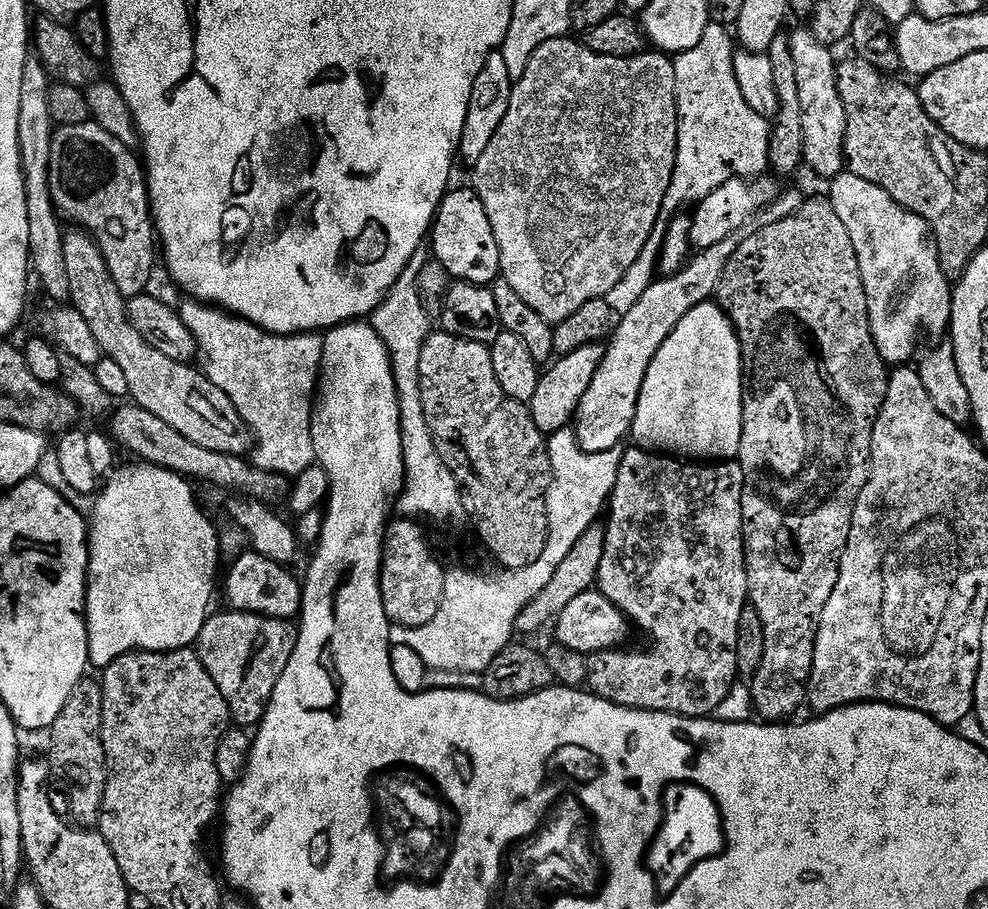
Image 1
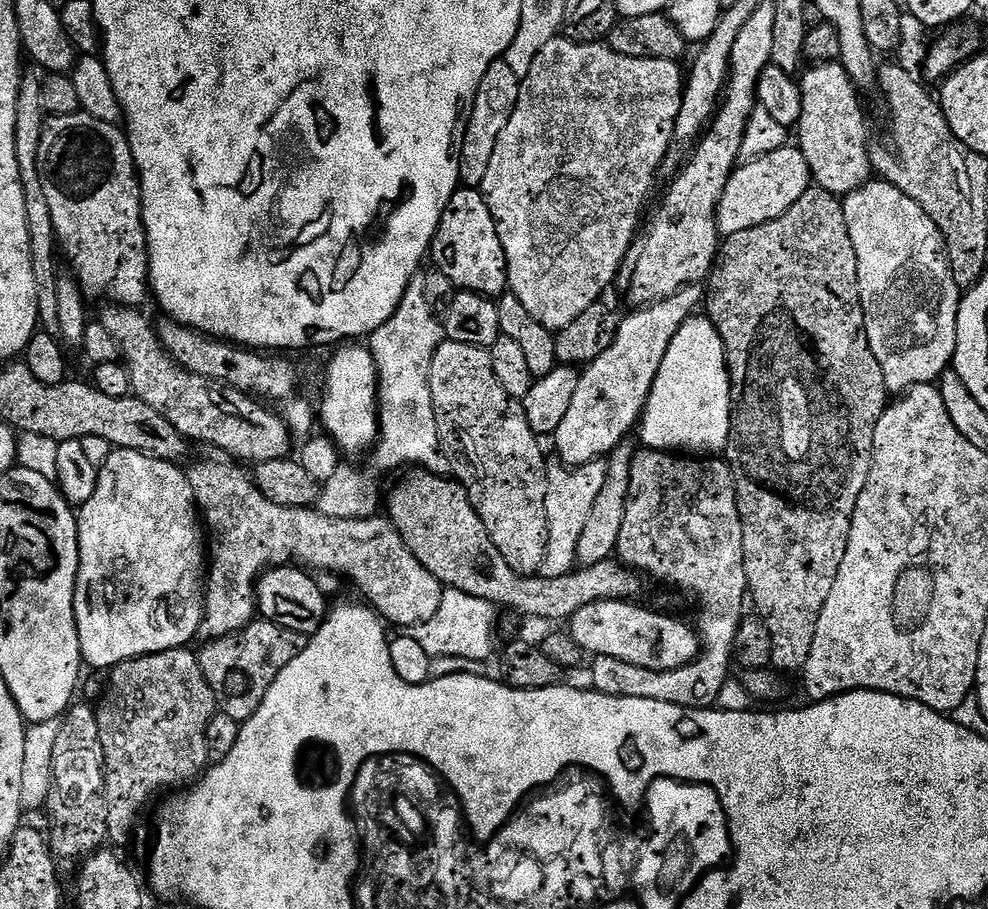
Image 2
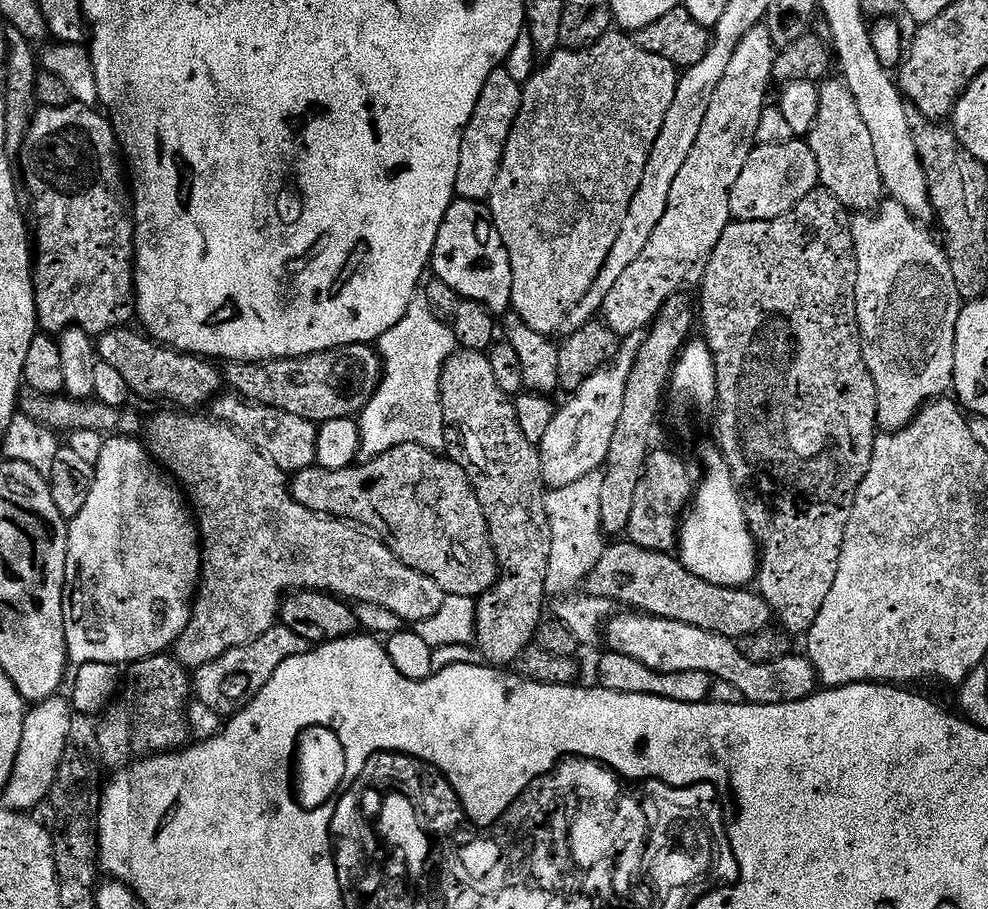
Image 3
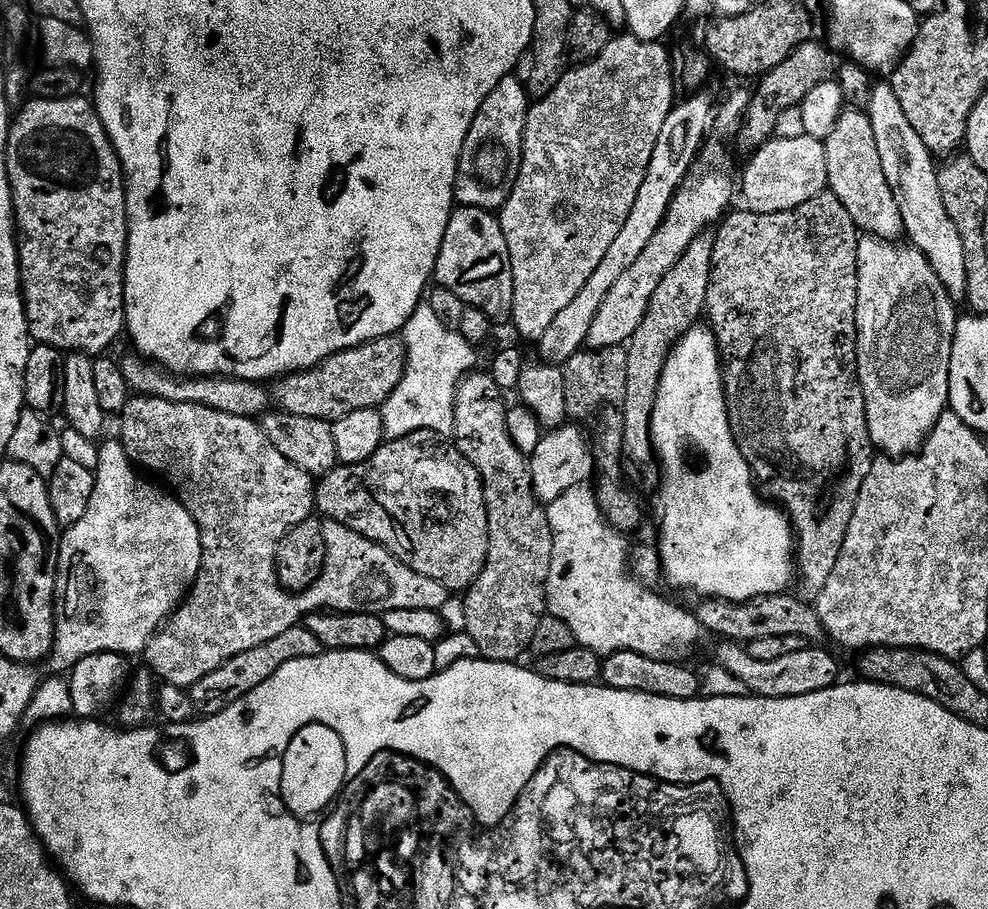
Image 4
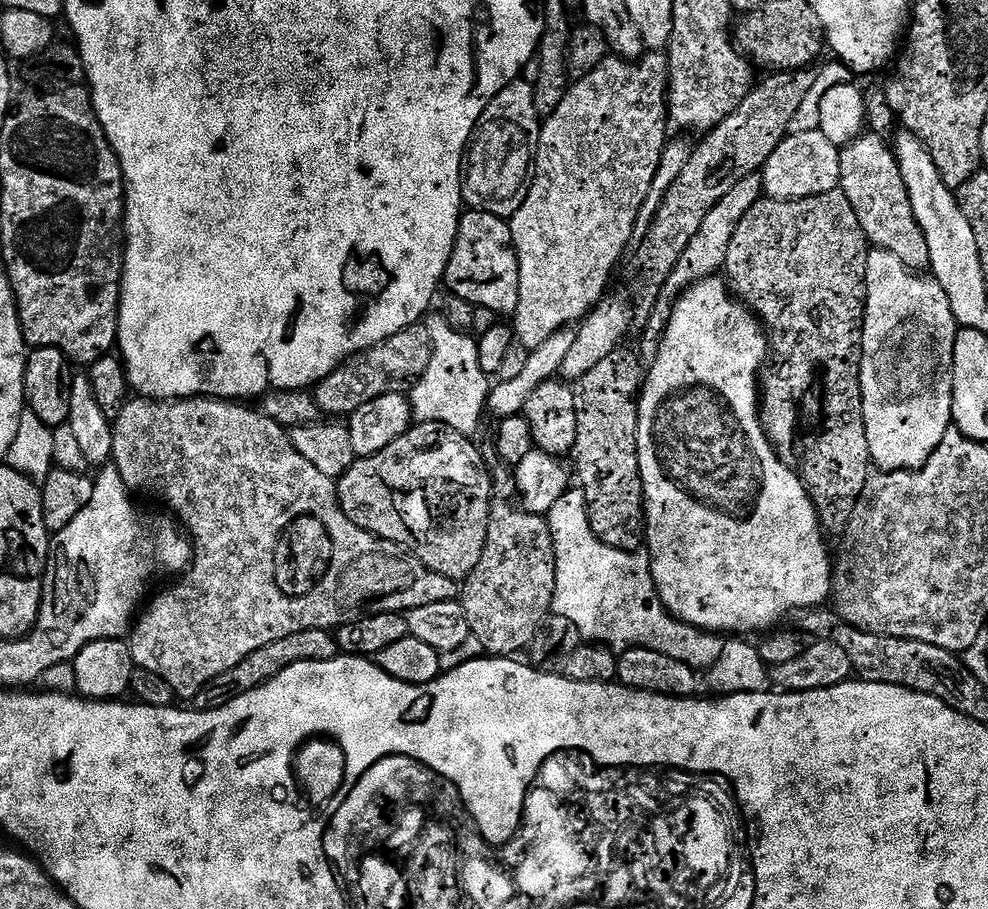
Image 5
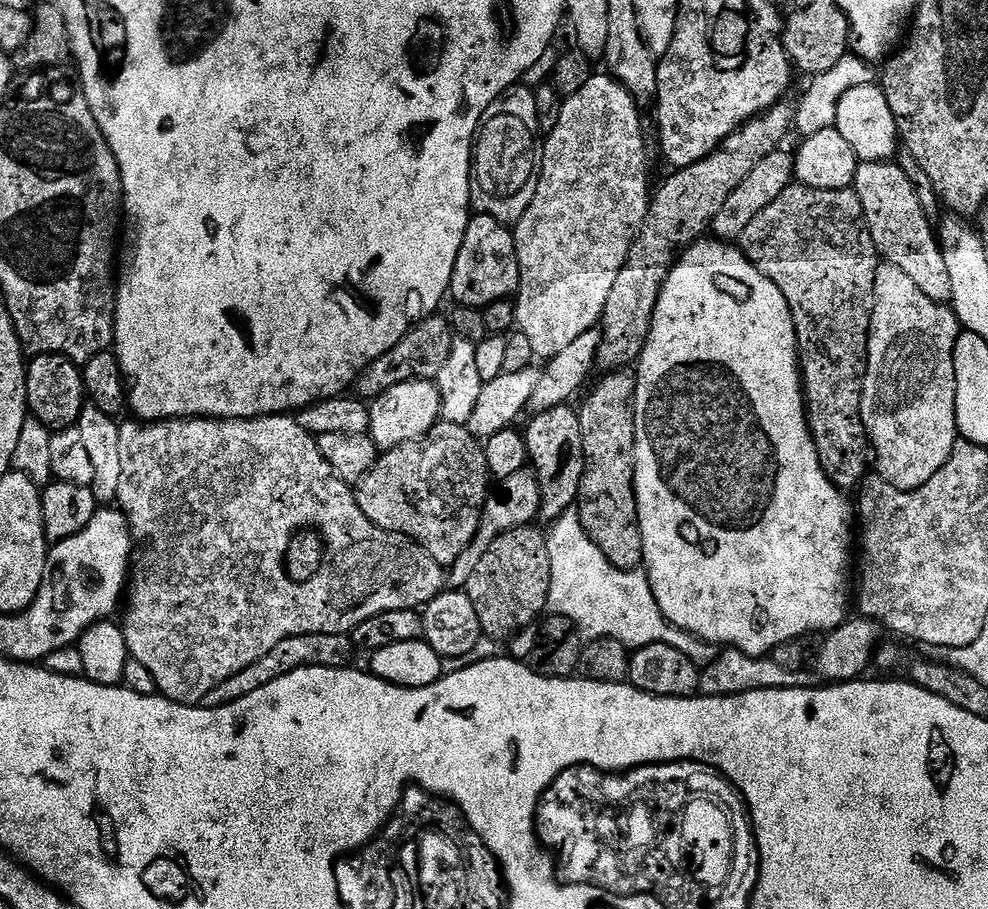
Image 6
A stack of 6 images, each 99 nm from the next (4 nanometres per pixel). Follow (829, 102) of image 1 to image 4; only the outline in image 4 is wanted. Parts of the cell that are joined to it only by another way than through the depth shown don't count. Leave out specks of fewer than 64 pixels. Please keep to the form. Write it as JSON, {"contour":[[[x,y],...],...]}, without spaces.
{"contour":[[[867,111],[840,113],[834,130],[824,141],[826,166],[828,167],[828,188],[839,198],[850,212],[861,233],[892,240],[895,232],[903,229],[902,214],[894,202],[890,182],[882,170],[882,158],[878,158],[878,142],[874,138],[874,126],[870,126]]]}

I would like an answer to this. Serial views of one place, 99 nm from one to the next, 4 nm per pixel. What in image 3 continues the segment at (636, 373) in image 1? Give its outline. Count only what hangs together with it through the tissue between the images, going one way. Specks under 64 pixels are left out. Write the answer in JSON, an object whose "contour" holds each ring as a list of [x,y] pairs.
{"contour":[[[635,332],[623,337],[620,352],[616,359],[608,367],[600,368],[593,376],[586,378],[586,382],[582,382],[579,390],[571,393],[567,397],[568,401],[557,407],[554,422],[550,422],[546,438],[542,438],[542,442],[538,446],[544,483],[549,489],[571,486],[573,482],[578,482],[578,478],[586,478],[586,474],[594,474],[603,469],[606,458],[610,454],[610,442],[614,439],[614,430],[618,427],[618,418],[622,415],[622,404],[626,398],[626,386],[632,377],[640,347],[644,344],[644,337],[644,332]]]}

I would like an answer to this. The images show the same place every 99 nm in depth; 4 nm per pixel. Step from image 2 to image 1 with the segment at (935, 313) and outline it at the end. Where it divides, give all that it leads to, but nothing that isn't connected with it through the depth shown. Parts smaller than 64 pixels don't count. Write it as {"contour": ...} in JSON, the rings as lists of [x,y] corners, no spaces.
{"contour":[[[845,170],[831,181],[830,201],[846,224],[866,290],[870,330],[881,358],[889,366],[904,366],[916,352],[920,328],[932,336],[949,331],[953,285],[940,265],[940,251],[922,217],[906,210],[882,186]]]}

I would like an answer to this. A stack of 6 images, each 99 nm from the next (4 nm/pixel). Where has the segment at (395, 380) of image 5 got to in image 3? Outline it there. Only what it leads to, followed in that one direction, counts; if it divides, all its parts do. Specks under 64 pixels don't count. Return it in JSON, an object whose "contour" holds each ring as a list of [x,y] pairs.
{"contour":[[[347,344],[289,360],[264,360],[261,364],[232,362],[223,373],[235,395],[262,406],[281,408],[319,426],[328,420],[352,418],[363,412],[384,377],[384,362],[372,344]]]}

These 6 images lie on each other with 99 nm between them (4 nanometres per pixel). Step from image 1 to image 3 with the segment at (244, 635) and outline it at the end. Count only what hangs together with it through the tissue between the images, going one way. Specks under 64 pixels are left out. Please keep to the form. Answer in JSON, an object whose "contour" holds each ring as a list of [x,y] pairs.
{"contour":[[[277,626],[266,630],[258,638],[254,638],[249,644],[243,644],[237,648],[226,650],[222,658],[214,658],[214,662],[206,662],[206,666],[195,669],[194,672],[194,696],[201,700],[210,710],[214,710],[221,718],[231,718],[241,712],[260,691],[274,678],[274,670],[282,666],[295,656],[301,656],[312,651],[313,644],[294,630]]]}

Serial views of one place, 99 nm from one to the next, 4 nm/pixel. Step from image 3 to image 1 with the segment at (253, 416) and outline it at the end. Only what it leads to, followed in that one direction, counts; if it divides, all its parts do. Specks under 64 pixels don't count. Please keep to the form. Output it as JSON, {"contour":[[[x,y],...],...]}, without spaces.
{"contour":[[[83,230],[72,231],[76,232],[65,231],[62,242],[66,274],[70,277],[71,307],[86,318],[86,326],[90,326],[105,357],[118,362],[129,382],[131,401],[169,423],[202,449],[231,456],[247,455],[254,446],[254,437],[226,392],[210,382],[195,365],[167,357],[142,338],[130,322],[128,300],[118,290],[118,282],[114,282],[114,274],[110,274],[110,266],[106,266],[96,239]]]}

